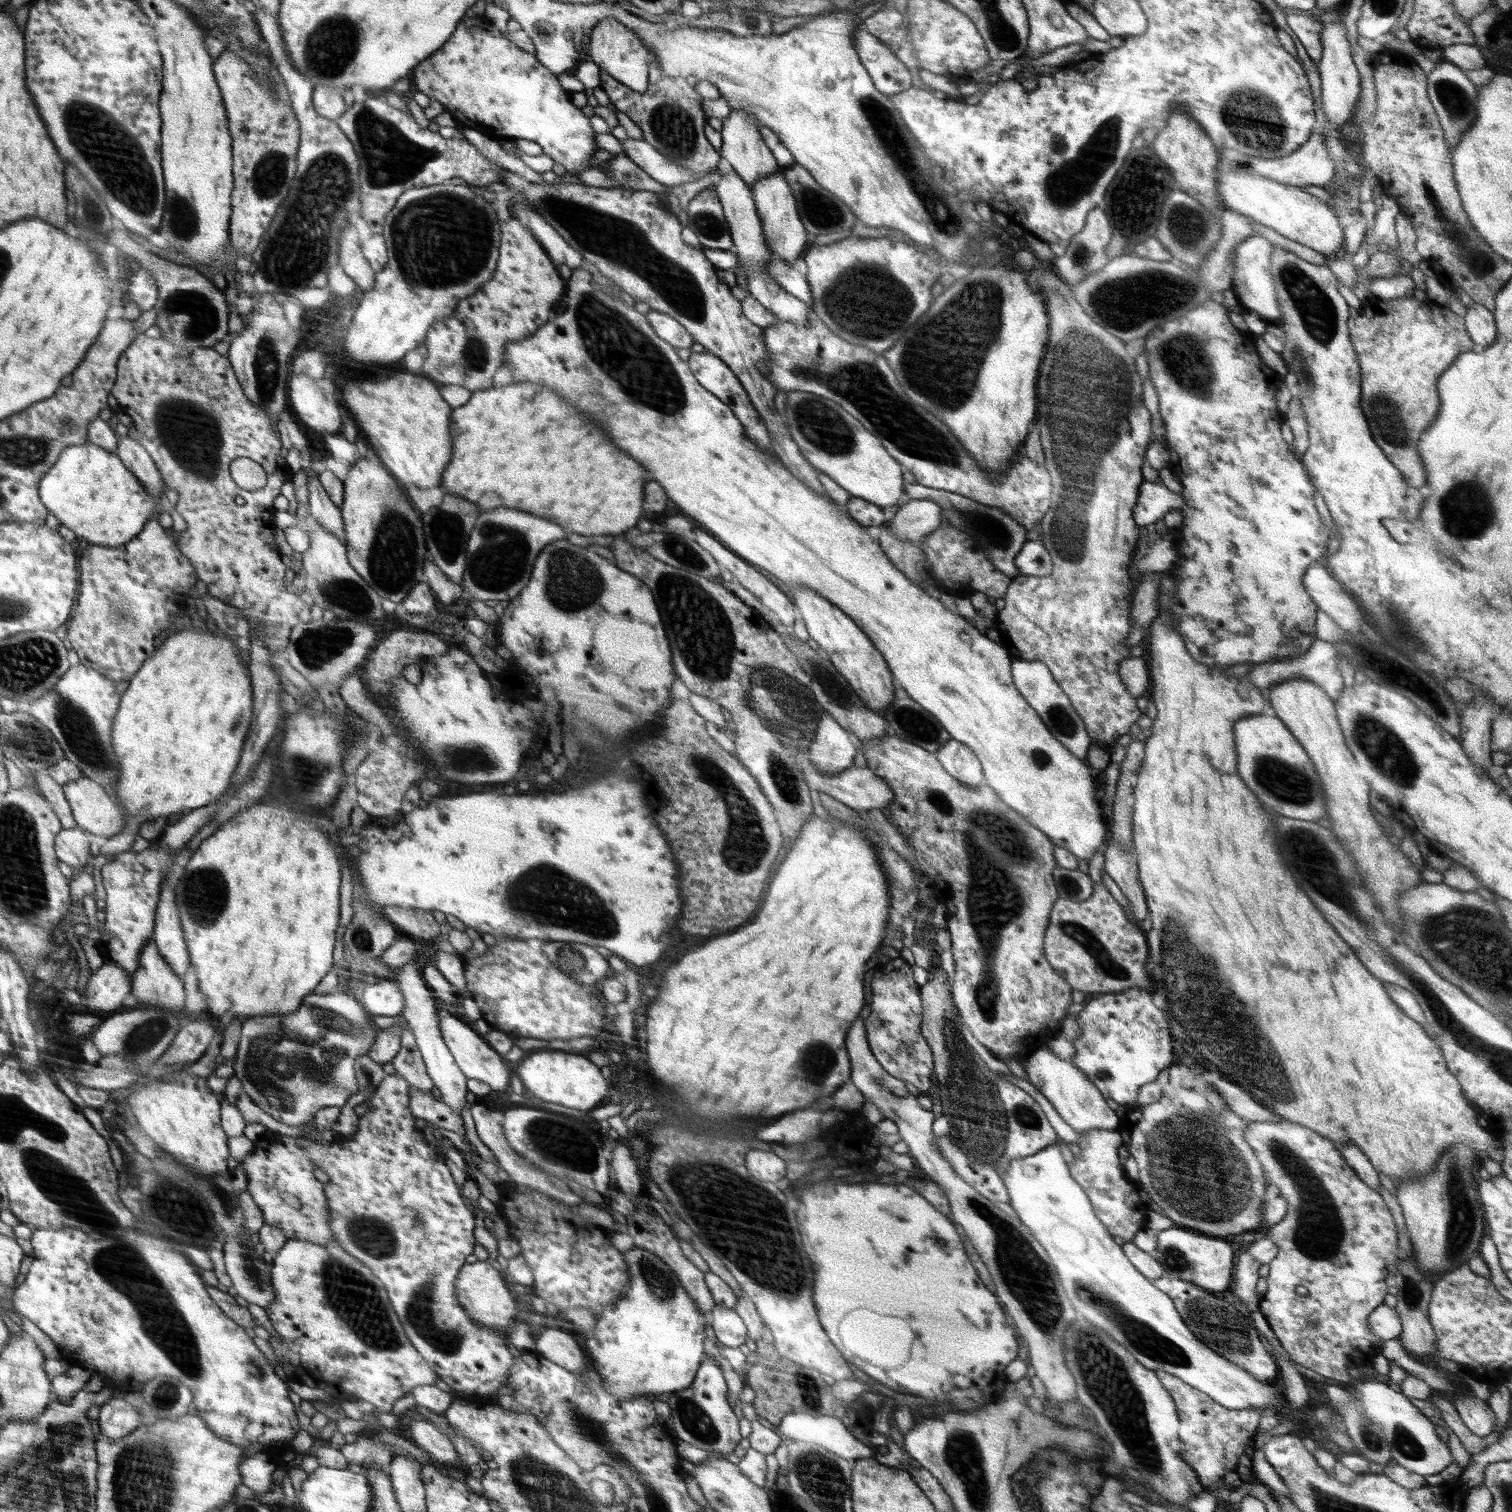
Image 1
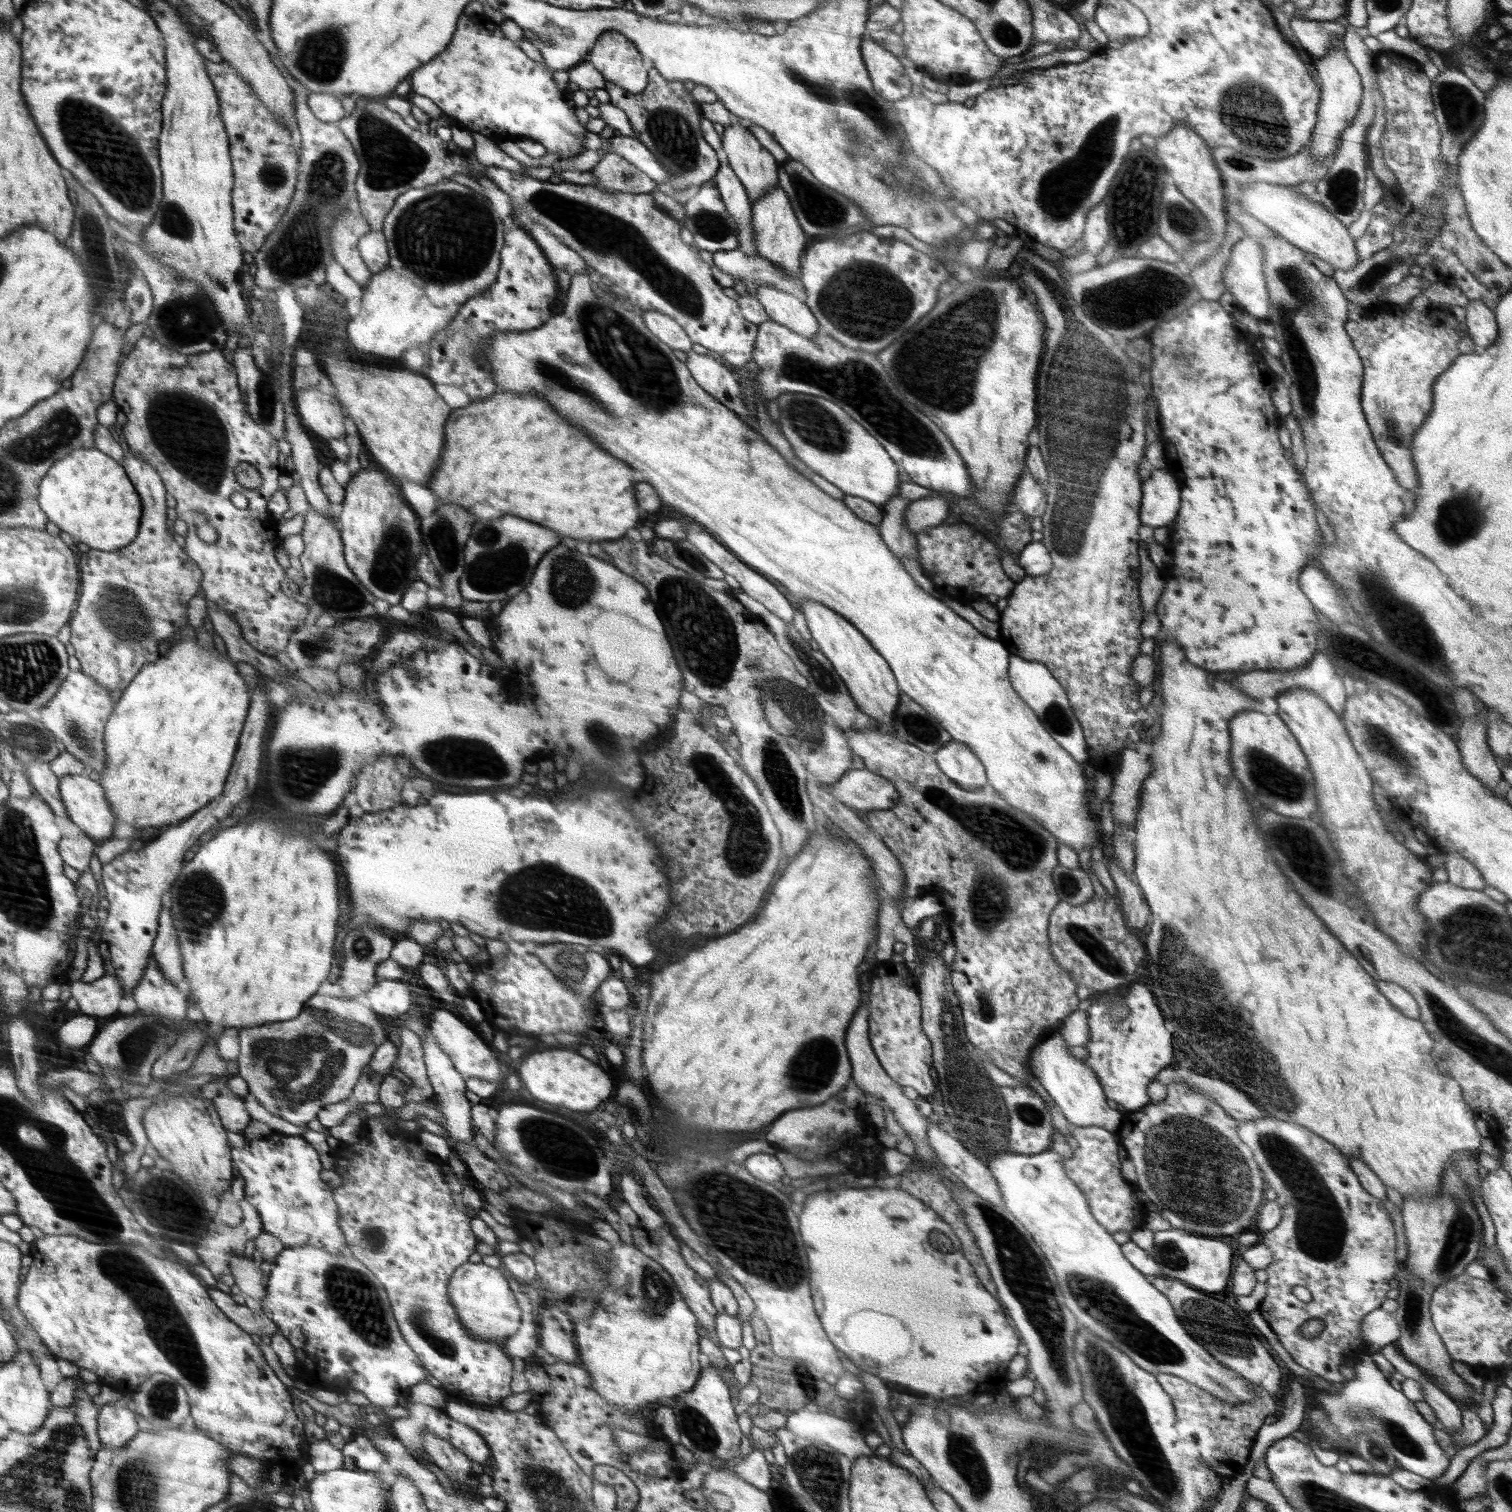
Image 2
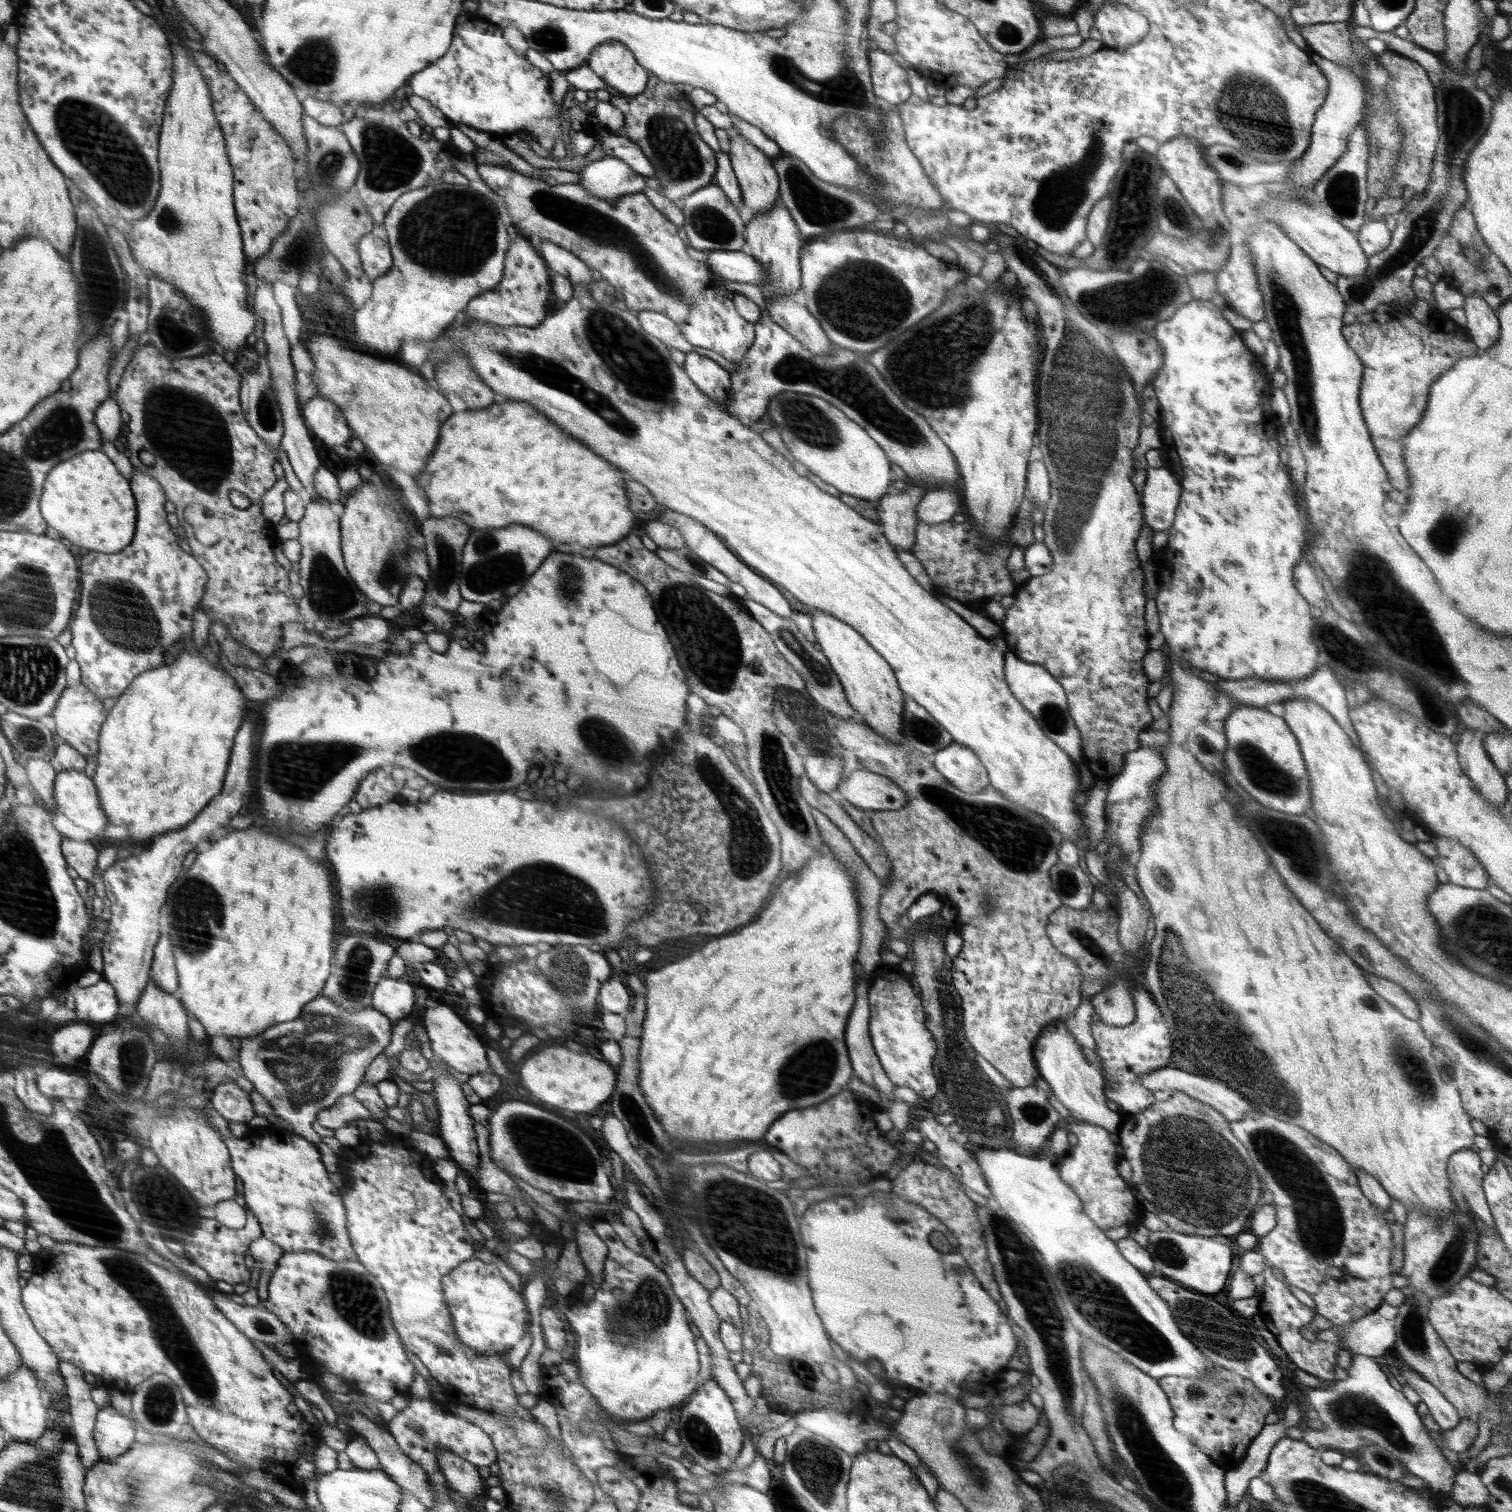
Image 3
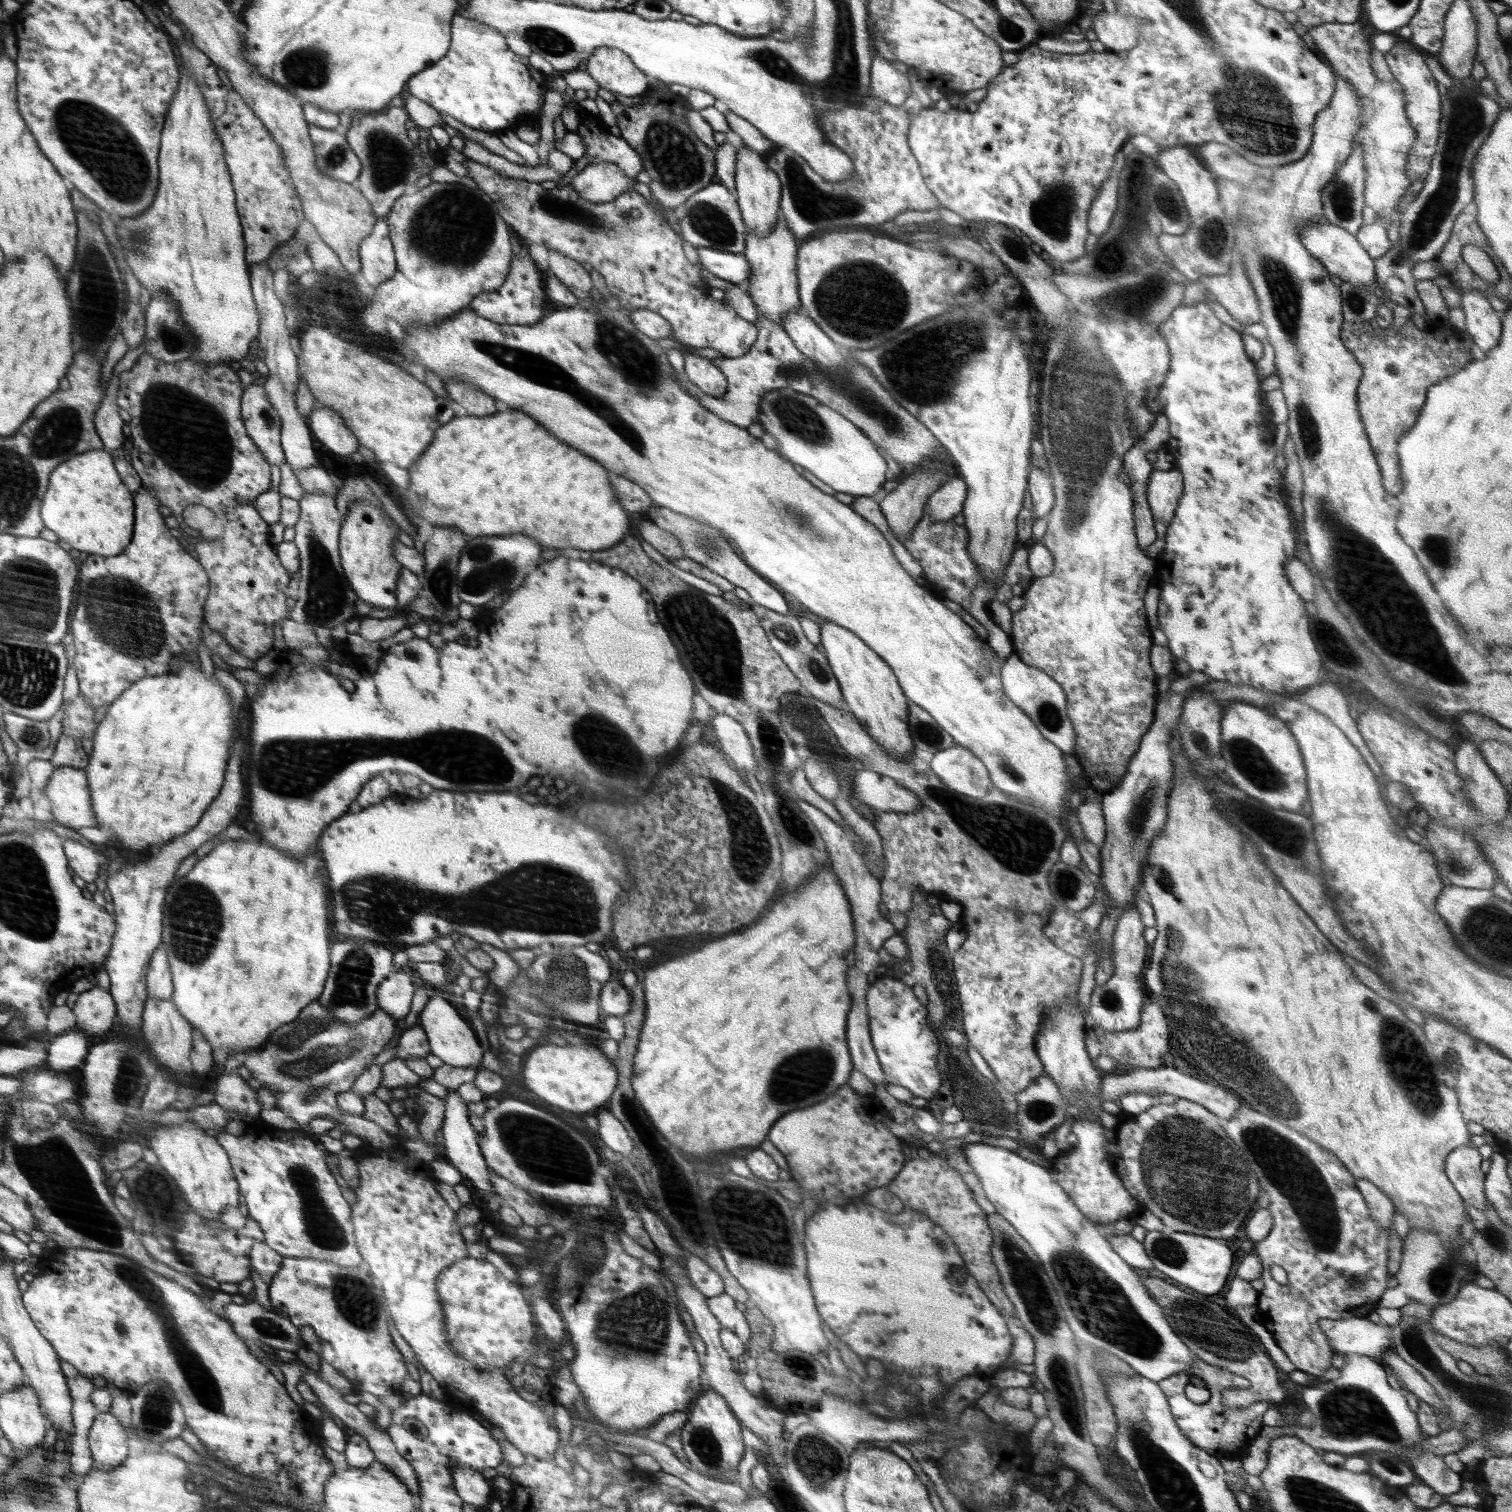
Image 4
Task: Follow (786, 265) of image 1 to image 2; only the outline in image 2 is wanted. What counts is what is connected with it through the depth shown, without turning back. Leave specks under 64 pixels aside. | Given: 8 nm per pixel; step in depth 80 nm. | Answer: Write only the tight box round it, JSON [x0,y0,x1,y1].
[712,249,802,295]

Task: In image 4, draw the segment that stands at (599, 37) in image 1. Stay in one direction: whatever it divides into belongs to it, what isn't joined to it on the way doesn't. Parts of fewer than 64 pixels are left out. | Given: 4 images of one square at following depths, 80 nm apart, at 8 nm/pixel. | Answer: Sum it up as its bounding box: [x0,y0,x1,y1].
[583,47,648,96]

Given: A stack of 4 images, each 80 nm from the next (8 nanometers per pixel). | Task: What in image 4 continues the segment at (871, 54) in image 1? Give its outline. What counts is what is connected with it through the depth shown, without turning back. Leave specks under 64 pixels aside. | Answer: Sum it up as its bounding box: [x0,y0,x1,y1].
[871,54,912,106]

